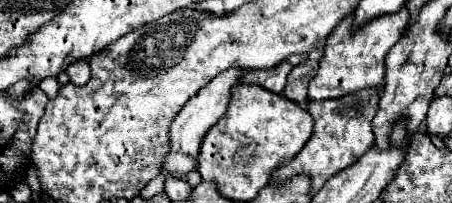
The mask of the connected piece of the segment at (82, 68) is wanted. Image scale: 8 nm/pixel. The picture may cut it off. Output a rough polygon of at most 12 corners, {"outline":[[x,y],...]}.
{"outline":[[75,60],[67,74],[73,84],[89,80],[89,60]]}

